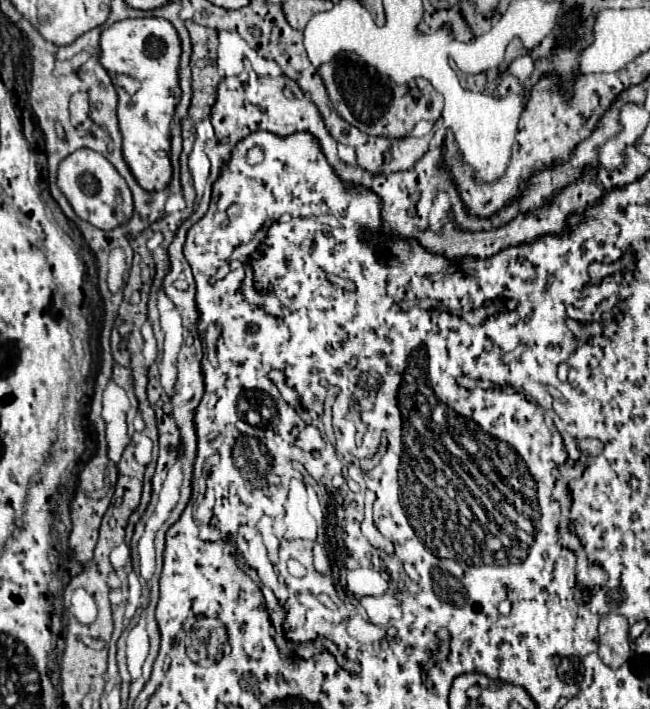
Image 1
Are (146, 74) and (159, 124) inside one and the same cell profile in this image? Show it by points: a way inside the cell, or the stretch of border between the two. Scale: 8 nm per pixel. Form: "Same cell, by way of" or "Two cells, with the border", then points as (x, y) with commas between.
Same cell, by way of (156, 84)

